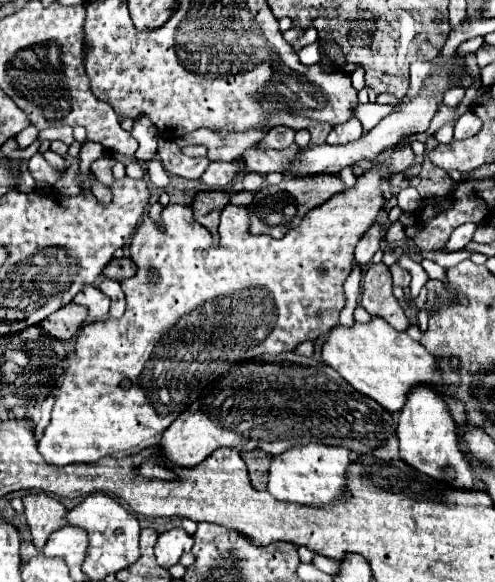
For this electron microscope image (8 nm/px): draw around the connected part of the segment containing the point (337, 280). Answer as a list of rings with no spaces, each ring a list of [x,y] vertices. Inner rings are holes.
[[[400,146],[400,148],[392,148],[386,150],[378,156],[374,170],[366,172],[364,176],[356,178],[356,186],[346,190],[344,194],[332,196],[326,204],[310,210],[306,214],[306,220],[302,220],[302,224],[298,224],[296,228],[290,228],[290,232],[286,232],[284,238],[276,240],[270,238],[266,234],[262,236],[254,236],[250,234],[250,220],[248,220],[248,210],[244,206],[232,206],[228,204],[220,216],[220,228],[218,228],[218,242],[214,242],[212,234],[194,220],[192,216],[192,208],[190,206],[182,206],[182,204],[170,204],[162,210],[162,220],[164,220],[164,232],[160,232],[160,228],[148,218],[148,214],[144,214],[140,228],[136,230],[136,234],[132,236],[130,242],[130,258],[134,260],[134,264],[138,266],[138,272],[134,278],[122,280],[122,290],[126,296],[126,312],[122,318],[114,320],[114,318],[104,318],[104,320],[94,320],[94,322],[86,322],[78,336],[76,336],[76,350],[74,354],[70,354],[70,358],[66,360],[66,372],[64,372],[64,380],[60,384],[60,392],[56,396],[56,404],[52,408],[52,420],[46,426],[40,442],[38,442],[38,450],[44,456],[44,460],[52,466],[68,466],[68,464],[94,464],[104,456],[110,456],[112,452],[120,452],[120,450],[128,450],[128,448],[136,448],[142,444],[142,448],[156,444],[158,436],[162,436],[162,432],[220,376],[224,376],[234,364],[244,362],[244,360],[252,360],[256,356],[262,354],[282,354],[282,352],[292,352],[296,350],[296,346],[300,342],[306,340],[318,340],[320,336],[326,336],[326,332],[330,332],[330,328],[334,328],[338,324],[338,316],[340,310],[346,304],[346,296],[344,296],[344,282],[352,272],[354,266],[354,248],[360,242],[360,238],[366,234],[366,230],[374,224],[384,200],[382,200],[382,192],[380,192],[380,184],[382,180],[388,180],[390,174],[394,172],[406,172],[410,168],[410,164],[414,162],[414,152],[410,146]],[[152,270],[158,274],[156,282],[150,284],[150,274]]]

